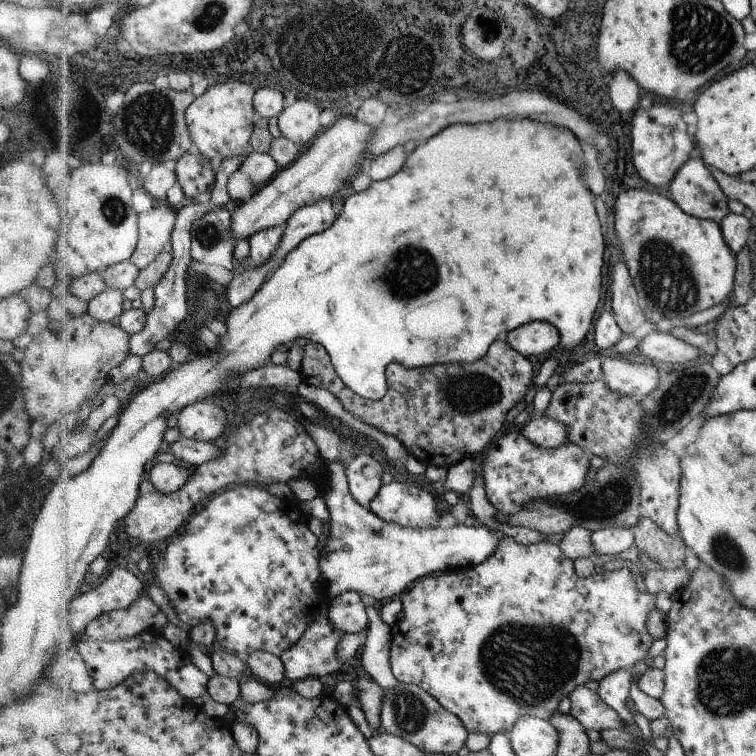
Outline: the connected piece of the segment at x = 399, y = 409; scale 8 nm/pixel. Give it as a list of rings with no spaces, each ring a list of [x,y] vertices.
[[[496,339],[487,353],[474,362],[451,362],[406,368],[400,363],[387,366],[389,390],[380,401],[371,401],[352,392],[335,371],[328,351],[308,341],[300,373],[316,386],[329,390],[343,407],[362,422],[395,436],[410,455],[426,466],[439,464],[449,468],[464,454],[482,452],[502,430],[506,414],[524,398],[534,370],[530,360],[511,347],[505,339]]]

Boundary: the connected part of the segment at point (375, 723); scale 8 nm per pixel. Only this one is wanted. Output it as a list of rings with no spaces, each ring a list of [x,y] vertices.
[[[358,679],[353,683],[358,705],[364,711],[369,727],[375,732],[380,729],[380,711],[385,690],[374,680]]]

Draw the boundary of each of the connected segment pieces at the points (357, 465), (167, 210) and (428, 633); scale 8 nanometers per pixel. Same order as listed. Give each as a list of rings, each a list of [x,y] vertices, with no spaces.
[[[361,454],[351,458],[346,466],[351,495],[360,506],[369,508],[382,486],[382,466],[374,458]]]
[[[167,203],[155,205],[140,217],[141,237],[135,256],[131,259],[142,269],[147,269],[173,242],[173,232],[177,225],[178,211]]]
[[[502,535],[502,544],[486,561],[476,566],[454,569],[446,573],[434,573],[415,582],[401,595],[404,618],[392,628],[391,638],[391,671],[398,681],[415,684],[427,690],[442,706],[462,720],[467,731],[471,733],[496,734],[509,732],[520,717],[530,716],[549,720],[560,700],[574,692],[580,685],[589,680],[600,682],[610,673],[618,669],[632,669],[638,660],[648,656],[648,648],[652,644],[651,632],[647,629],[648,615],[656,608],[656,595],[651,592],[640,592],[634,577],[628,569],[619,569],[603,574],[594,572],[586,578],[580,578],[575,571],[575,563],[557,544],[541,541],[536,544],[521,545],[510,535]]]

